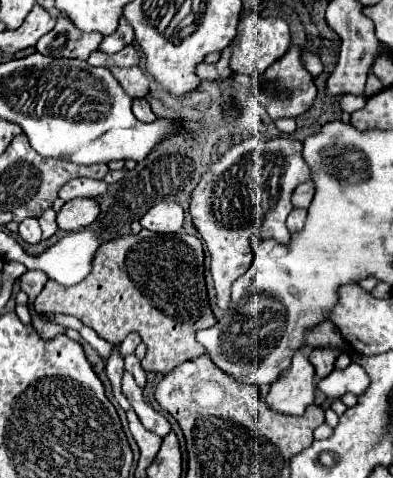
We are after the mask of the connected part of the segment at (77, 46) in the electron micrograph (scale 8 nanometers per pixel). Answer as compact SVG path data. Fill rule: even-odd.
M57 17L57 25L43 39L37 41L35 51L55 59L89 59L99 47L103 35L79 31L67 17Z

